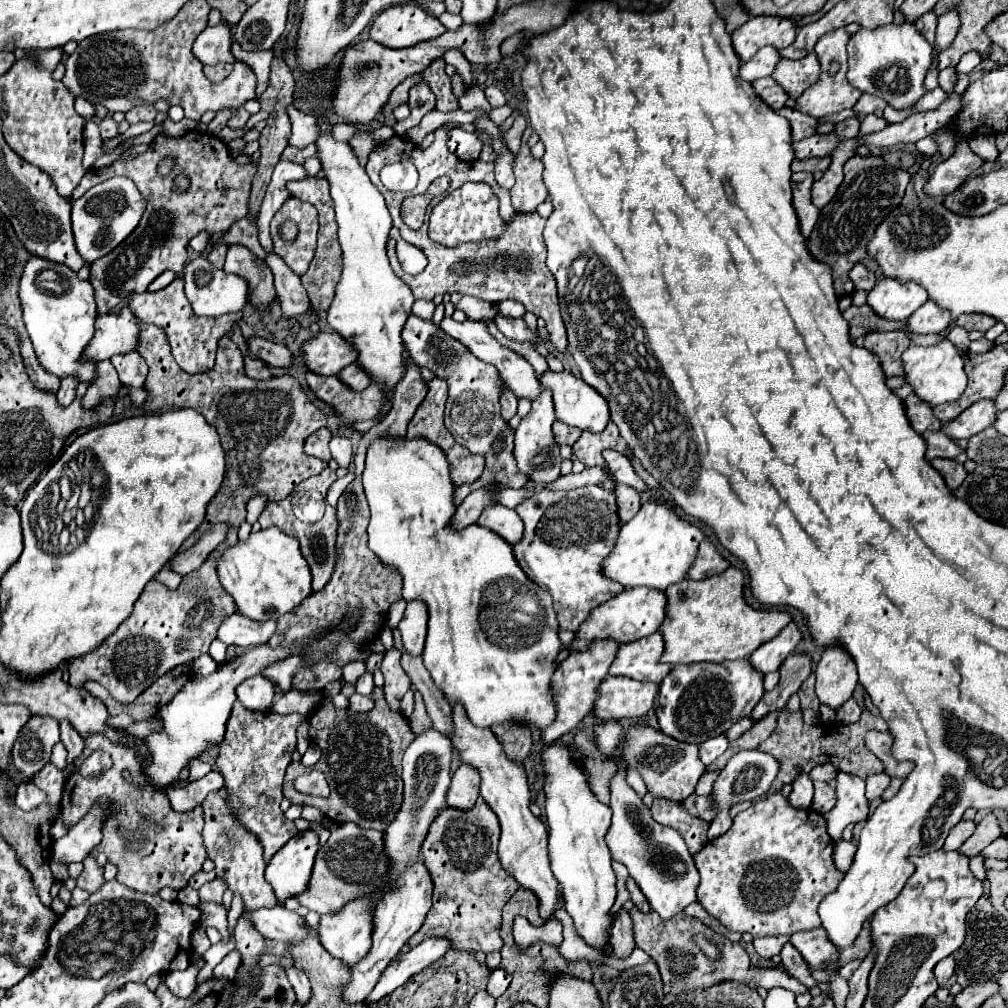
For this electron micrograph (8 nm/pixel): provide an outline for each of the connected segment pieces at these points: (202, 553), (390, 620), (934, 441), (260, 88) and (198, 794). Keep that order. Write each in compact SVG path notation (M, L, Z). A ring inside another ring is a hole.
M222 523L212 525L208 531L202 533L202 537L190 549L184 549L184 551L174 555L174 559L170 561L170 569L178 575L188 575L190 571L198 569L206 561L208 553L212 549L216 549L218 543L224 541L224 531L228 531L226 523L224 525Z
M401 599L390 607L386 618L386 624L388 627L391 629L397 628L398 623L403 617L406 606L406 601L404 599Z
M924 431L922 433L928 449L926 449L926 459L934 459L934 457L946 457L946 459L954 459L956 455L962 453L962 449L952 443L942 431Z
M232 27L232 55L236 61L246 63L254 75L256 75L256 96L259 97L268 87L268 75L270 75L270 61L272 61L272 51L258 51L258 53L248 53L240 49L240 45L234 41L234 29Z
M212 771L198 781L186 783L186 785L178 787L176 791L168 791L168 799L170 799L170 805L174 811L191 811L206 799L206 795L210 791L220 789L222 785L224 785L224 777L218 771Z

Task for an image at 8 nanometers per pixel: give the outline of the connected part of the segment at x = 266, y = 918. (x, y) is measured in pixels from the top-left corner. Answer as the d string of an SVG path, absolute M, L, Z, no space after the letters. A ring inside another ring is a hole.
M274 905L268 909L264 907L258 911L252 911L248 915L248 921L264 937L276 939L282 943L300 941L308 935L308 929L304 927L304 919L296 915L294 911L288 911L284 905Z

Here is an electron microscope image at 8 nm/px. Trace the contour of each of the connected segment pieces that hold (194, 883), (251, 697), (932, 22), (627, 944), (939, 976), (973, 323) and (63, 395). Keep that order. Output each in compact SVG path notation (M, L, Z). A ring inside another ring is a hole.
M198 871L198 873L188 881L188 885L190 885L192 889L200 889L204 883L212 881L214 877L216 877L216 873L214 873L214 871L210 871L210 873L206 873L206 871Z
M256 675L236 687L236 697L246 709L268 711L274 697L274 685L264 675Z
M934 11L922 15L918 21L916 21L916 29L926 37L926 41L934 47L934 55L936 55L936 43L934 43L934 33L936 33L936 23L938 23L938 17Z
M620 909L616 913L616 919L614 919L614 925L612 925L612 931L610 931L610 943L612 943L614 955L620 957L620 959L626 959L636 947L632 917L624 909Z
M950 955L950 957L946 957L946 959L942 959L942 961L934 967L934 975L936 975L936 981L940 983L940 987L942 987L942 985L946 985L946 981L952 977L954 967L956 967L956 961L954 961L954 957L952 957L952 955Z
M980 313L960 315L956 319L956 325L962 327L962 329L966 329L966 331L988 331L994 323L996 323L996 319L992 319L988 315L980 315Z
M64 379L60 389L56 391L56 399L58 399L58 405L62 407L68 407L72 401L74 401L74 389L76 389L76 379Z

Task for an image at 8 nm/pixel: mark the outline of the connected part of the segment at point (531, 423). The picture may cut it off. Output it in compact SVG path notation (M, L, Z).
M542 389L542 395L532 401L530 413L520 421L518 429L514 431L514 457L518 463L518 471L526 475L530 483L552 483L560 477L562 457L552 433L554 421L556 417L552 407L552 395L548 395L548 389Z

